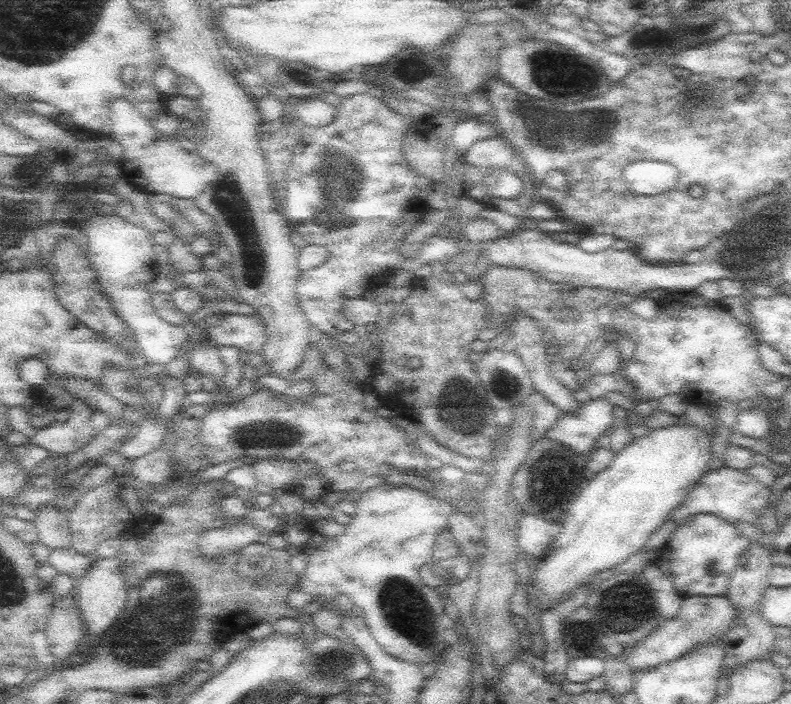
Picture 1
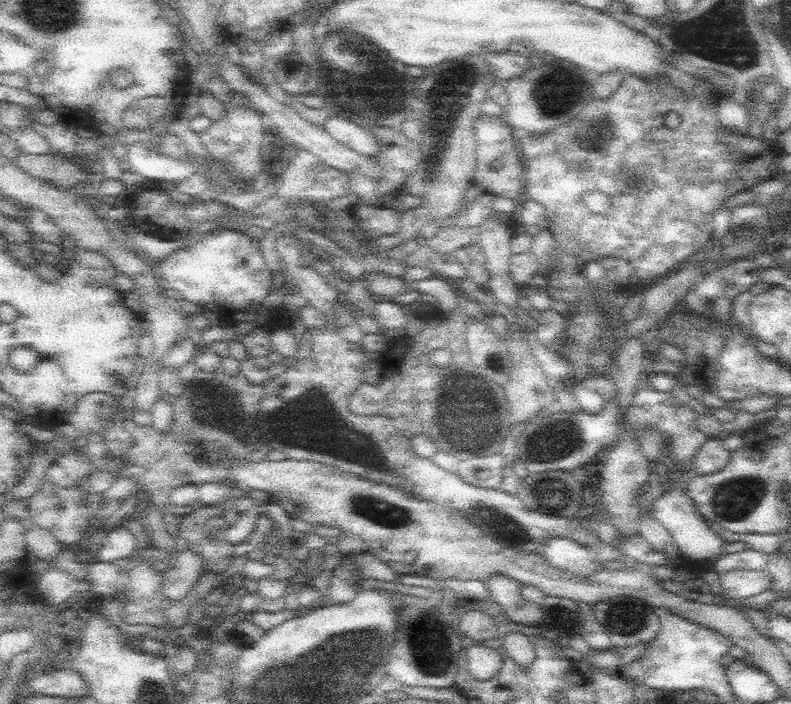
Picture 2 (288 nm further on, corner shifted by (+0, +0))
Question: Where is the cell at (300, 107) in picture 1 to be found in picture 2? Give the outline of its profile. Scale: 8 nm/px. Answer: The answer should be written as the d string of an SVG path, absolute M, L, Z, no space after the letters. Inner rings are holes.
M331 114L321 124L321 128L331 138L335 138L337 142L349 146L353 152L357 152L361 156L373 156L379 150L377 140L375 140L375 136L371 136L369 128L363 128L357 122L353 122L349 118L343 118L339 114Z

